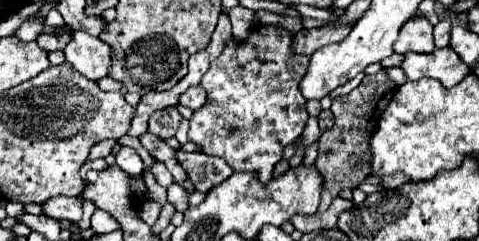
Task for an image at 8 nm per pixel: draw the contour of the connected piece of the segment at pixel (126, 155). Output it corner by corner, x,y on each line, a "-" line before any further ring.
122,147
118,153
116,153
116,165
130,173
130,175
140,175
144,171
144,163
140,159
140,155
132,149
132,147

